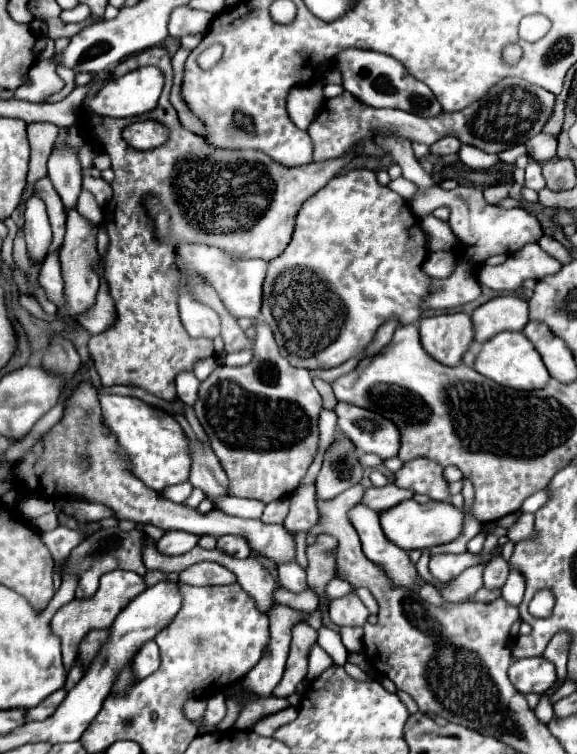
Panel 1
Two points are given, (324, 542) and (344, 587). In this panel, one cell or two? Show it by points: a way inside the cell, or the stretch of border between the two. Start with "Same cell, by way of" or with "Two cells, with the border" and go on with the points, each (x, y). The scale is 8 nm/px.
Two cells, with the border (324, 597), (325, 585), (328, 584), (328, 582), (330, 582), (330, 580), (332, 580), (332, 578), (335, 578), (337, 575)

